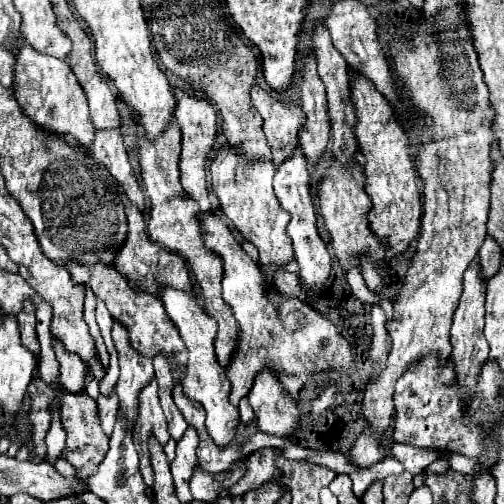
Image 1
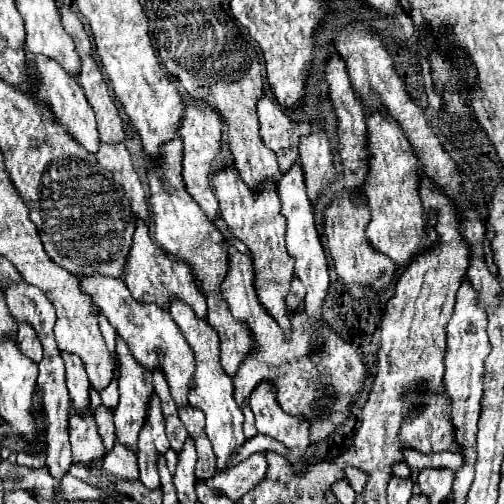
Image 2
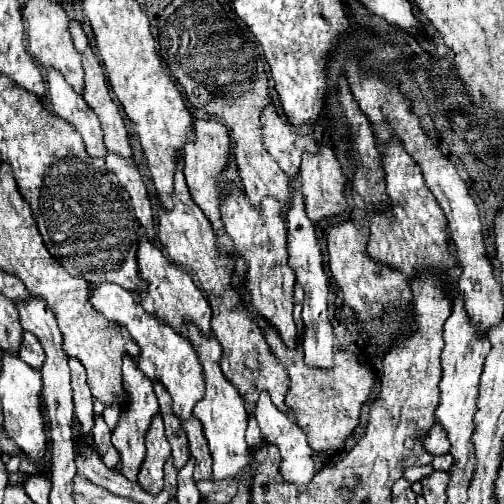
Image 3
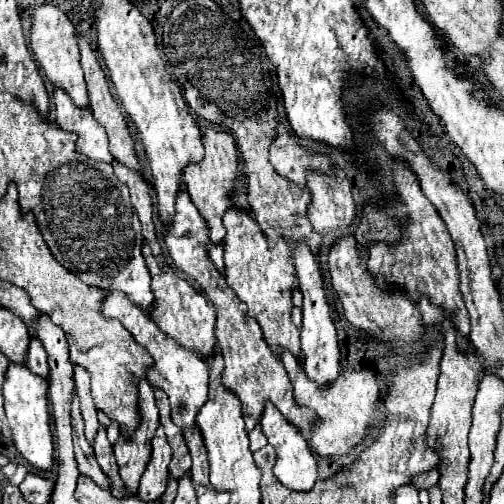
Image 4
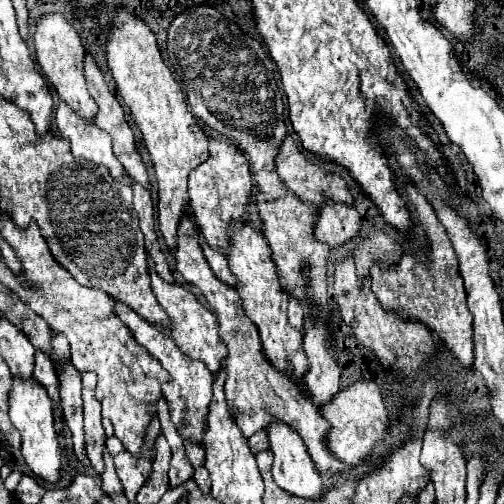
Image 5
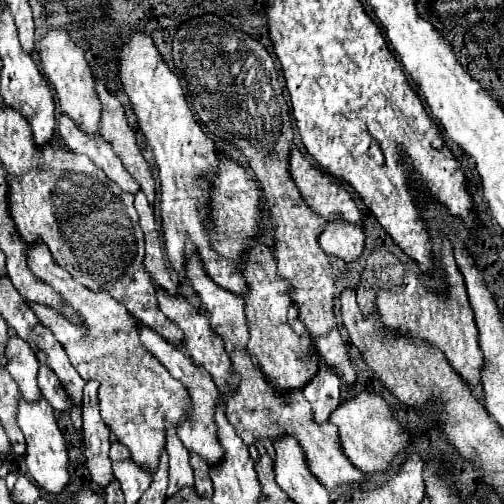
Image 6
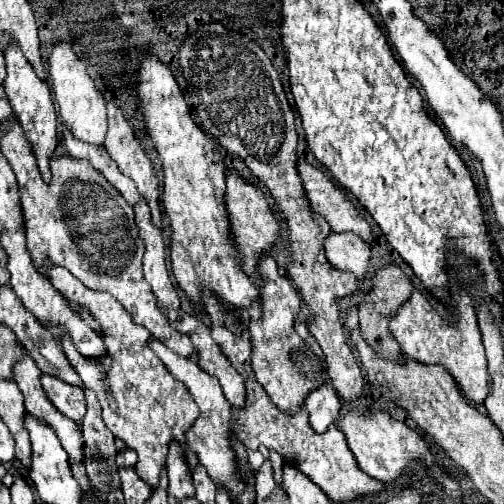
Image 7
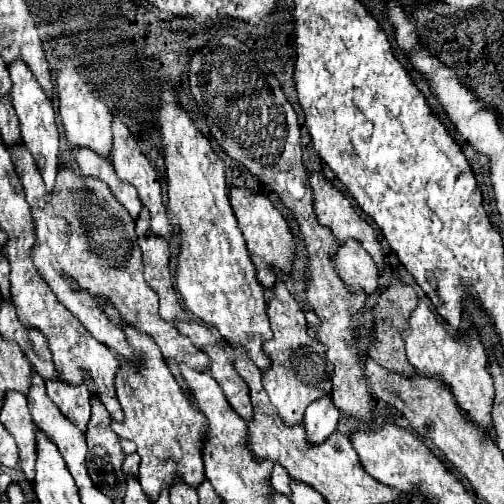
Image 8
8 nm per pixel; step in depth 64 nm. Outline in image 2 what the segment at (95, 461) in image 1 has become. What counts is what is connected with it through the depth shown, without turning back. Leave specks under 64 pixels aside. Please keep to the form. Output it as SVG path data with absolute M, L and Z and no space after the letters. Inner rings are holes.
M70 416L70 444L74 464L88 464L88 460L98 460L106 454L106 448L96 432L94 416Z

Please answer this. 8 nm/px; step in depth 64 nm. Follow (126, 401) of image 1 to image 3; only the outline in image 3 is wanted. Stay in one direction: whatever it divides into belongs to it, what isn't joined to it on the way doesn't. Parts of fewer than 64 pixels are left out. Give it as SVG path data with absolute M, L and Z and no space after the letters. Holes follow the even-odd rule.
M124 360L124 388L128 388L128 394L130 394L128 412L120 414L118 428L112 434L112 444L120 452L120 474L126 476L128 480L136 480L140 472L140 464L144 462L144 454L146 454L144 436L150 428L152 418L158 414L158 400L152 390L152 382L132 364L132 360Z

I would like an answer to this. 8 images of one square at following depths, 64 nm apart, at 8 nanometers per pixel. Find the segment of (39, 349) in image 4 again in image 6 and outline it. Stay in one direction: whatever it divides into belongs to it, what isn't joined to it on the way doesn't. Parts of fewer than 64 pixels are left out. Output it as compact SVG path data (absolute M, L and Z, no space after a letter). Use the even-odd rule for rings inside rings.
M40 366L38 370L38 384L42 390L42 396L50 402L50 406L58 412L70 412L70 408L74 406L74 402L70 400L68 392L64 390L62 382L56 378L56 374L52 370L48 370L48 366Z

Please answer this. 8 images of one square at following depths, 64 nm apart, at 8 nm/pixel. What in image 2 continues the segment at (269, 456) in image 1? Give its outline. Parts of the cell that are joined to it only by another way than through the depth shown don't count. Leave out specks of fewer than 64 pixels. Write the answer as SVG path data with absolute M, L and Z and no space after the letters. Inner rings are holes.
M254 454L238 466L230 468L228 472L212 476L208 480L208 488L212 488L218 494L226 494L230 500L238 502L246 492L250 492L256 486L256 480L264 476L264 468L266 464L258 462L258 454Z

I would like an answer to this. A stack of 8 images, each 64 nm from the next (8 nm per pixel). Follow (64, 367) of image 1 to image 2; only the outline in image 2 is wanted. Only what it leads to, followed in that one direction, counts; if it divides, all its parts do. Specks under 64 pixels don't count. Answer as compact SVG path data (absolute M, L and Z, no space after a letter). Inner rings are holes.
M62 352L62 358L66 362L66 382L68 382L72 402L74 402L74 410L76 410L76 414L88 414L90 384L88 384L88 376L84 372L84 364L78 356L66 354L66 352Z

